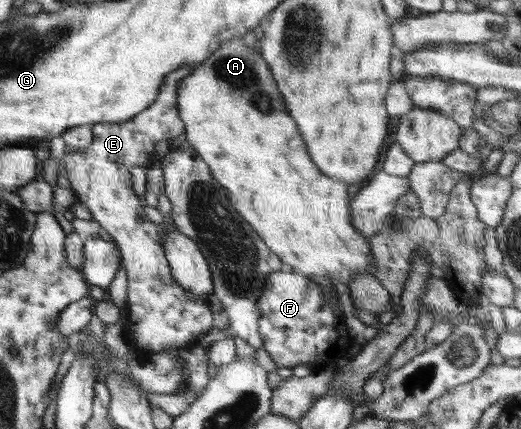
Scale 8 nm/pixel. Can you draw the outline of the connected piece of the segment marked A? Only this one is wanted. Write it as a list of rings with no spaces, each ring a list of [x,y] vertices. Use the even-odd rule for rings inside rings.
[[[241,37],[224,41],[178,85],[177,109],[184,122],[185,140],[209,166],[214,180],[229,192],[231,205],[285,267],[310,278],[336,278],[347,285],[353,274],[369,272],[370,262],[375,262],[370,238],[359,234],[351,223],[348,184],[326,176],[312,162],[261,53],[246,47]]]

